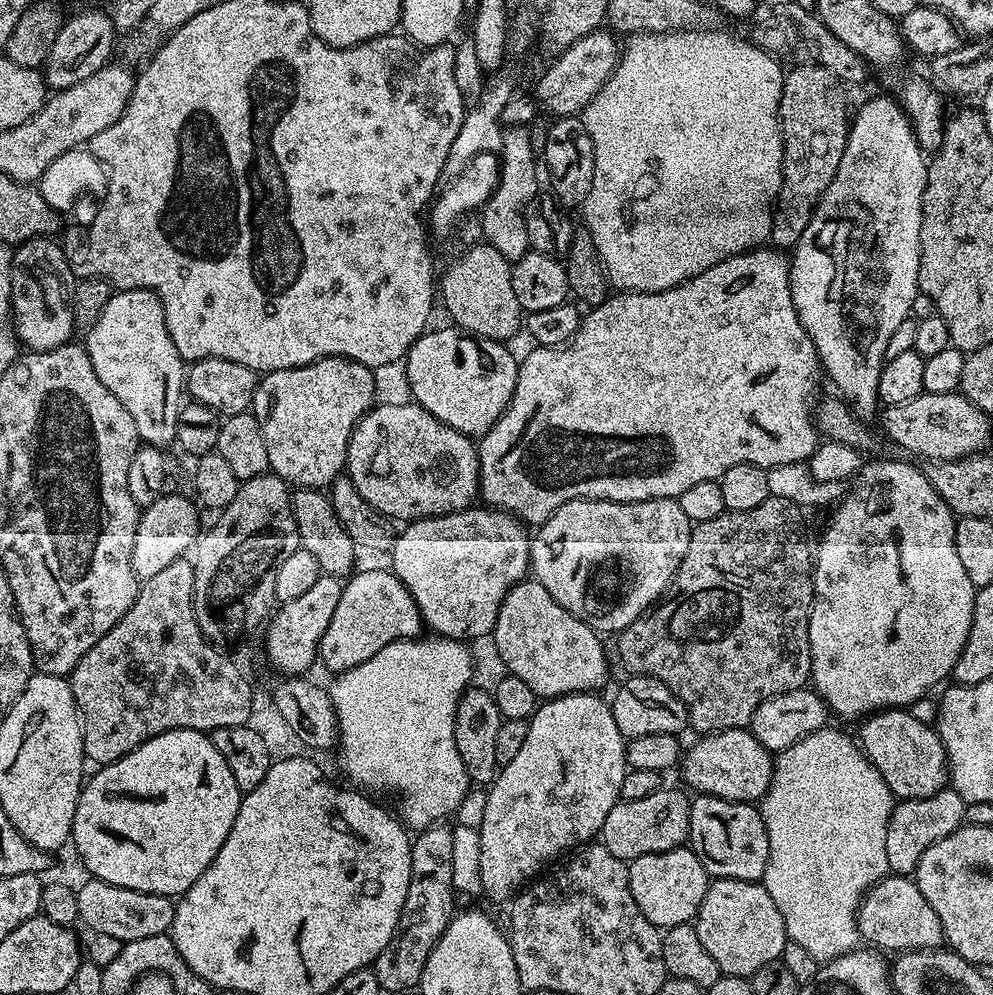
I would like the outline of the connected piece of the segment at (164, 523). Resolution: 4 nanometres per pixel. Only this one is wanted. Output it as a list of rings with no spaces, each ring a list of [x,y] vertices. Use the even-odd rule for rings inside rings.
[[[184,494],[160,496],[153,504],[147,505],[140,513],[138,530],[134,534],[132,565],[141,581],[154,578],[158,570],[166,570],[170,562],[181,559],[195,544],[202,523],[196,517],[197,505]],[[196,507],[196,508],[195,508]]]

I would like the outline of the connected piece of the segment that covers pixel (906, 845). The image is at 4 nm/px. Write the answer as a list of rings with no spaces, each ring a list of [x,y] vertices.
[[[945,786],[930,798],[900,800],[893,807],[886,826],[886,862],[889,873],[911,877],[922,854],[926,854],[934,842],[946,838],[965,823],[964,810],[964,800],[951,786]]]

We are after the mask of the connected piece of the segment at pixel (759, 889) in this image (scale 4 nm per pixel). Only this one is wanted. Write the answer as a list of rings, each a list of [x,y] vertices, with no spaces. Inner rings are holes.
[[[713,879],[694,923],[702,946],[706,946],[725,976],[751,978],[762,966],[780,960],[789,941],[782,914],[778,914],[774,898],[766,894],[760,882]]]

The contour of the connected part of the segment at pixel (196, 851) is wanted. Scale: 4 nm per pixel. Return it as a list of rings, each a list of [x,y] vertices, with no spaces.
[[[170,730],[166,734],[158,734],[142,746],[138,746],[130,754],[118,758],[113,764],[106,764],[95,769],[96,773],[87,777],[86,783],[81,787],[80,797],[76,803],[76,813],[72,823],[71,847],[76,847],[80,860],[89,868],[91,875],[102,882],[110,882],[114,886],[122,886],[126,890],[138,890],[149,892],[169,898],[179,898],[202,878],[206,866],[214,862],[218,850],[222,850],[222,842],[226,842],[226,834],[230,834],[230,826],[234,826],[234,818],[238,818],[238,806],[240,805],[240,787],[234,782],[234,774],[230,774],[230,766],[226,766],[226,758],[218,754],[218,750],[212,745],[211,739],[203,732],[194,730]]]

